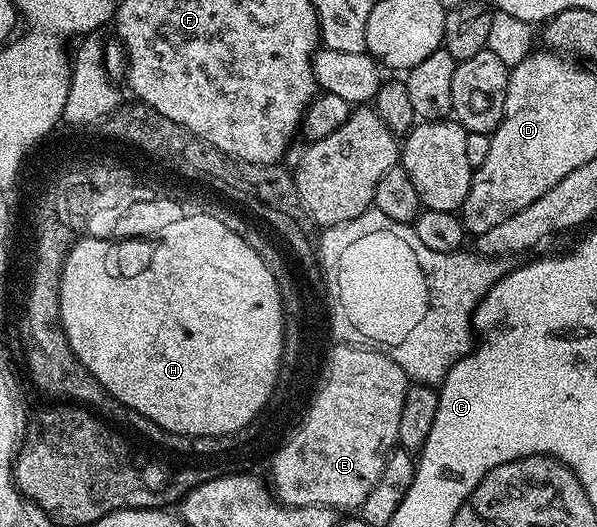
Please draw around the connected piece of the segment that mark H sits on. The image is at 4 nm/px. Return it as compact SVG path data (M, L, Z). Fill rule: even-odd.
M195 216L189 218L189 222L171 224L169 230L164 230L162 238L155 236L153 240L125 238L113 241L110 238L78 237L72 243L62 265L58 284L58 314L67 344L108 397L113 402L122 402L126 411L145 416L159 428L171 433L195 437L234 435L268 407L278 389L277 378L281 372L284 322L281 321L281 310L277 310L277 290L273 290L273 278L269 278L271 269L265 270L265 264L257 262L258 255L253 254L253 250L249 250L249 246L245 246L241 238L233 238L233 234L230 230L225 230L221 222L213 222L213 218L208 216Z

